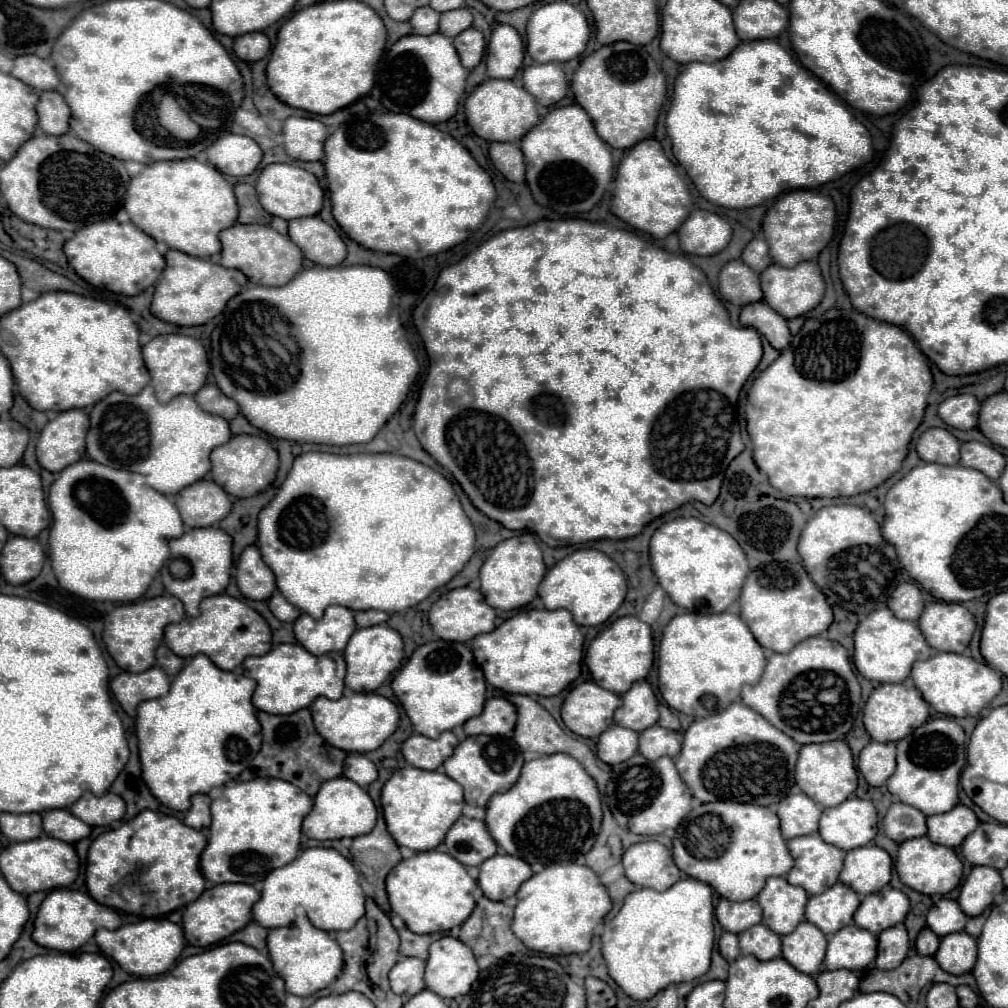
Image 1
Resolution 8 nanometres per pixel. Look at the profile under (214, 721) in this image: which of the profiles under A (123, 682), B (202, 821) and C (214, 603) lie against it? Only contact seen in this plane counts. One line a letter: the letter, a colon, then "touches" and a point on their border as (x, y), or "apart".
A: touches (152, 698)
B: touches (190, 800)
C: touches (212, 662)

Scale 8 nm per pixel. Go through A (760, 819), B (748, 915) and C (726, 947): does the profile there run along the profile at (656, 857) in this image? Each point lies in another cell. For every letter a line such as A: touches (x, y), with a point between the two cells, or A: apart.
A: touches (675, 863)
B: apart
C: apart

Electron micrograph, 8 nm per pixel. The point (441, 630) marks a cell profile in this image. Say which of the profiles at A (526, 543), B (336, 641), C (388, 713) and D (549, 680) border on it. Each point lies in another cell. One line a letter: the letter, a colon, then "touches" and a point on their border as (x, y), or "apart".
A: touches (486, 601)
B: apart
C: apart
D: touches (483, 632)

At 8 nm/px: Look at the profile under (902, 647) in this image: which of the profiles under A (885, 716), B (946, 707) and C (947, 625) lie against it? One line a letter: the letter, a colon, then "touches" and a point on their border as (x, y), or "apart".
A: touches (888, 682)
B: touches (924, 659)
C: touches (924, 637)

